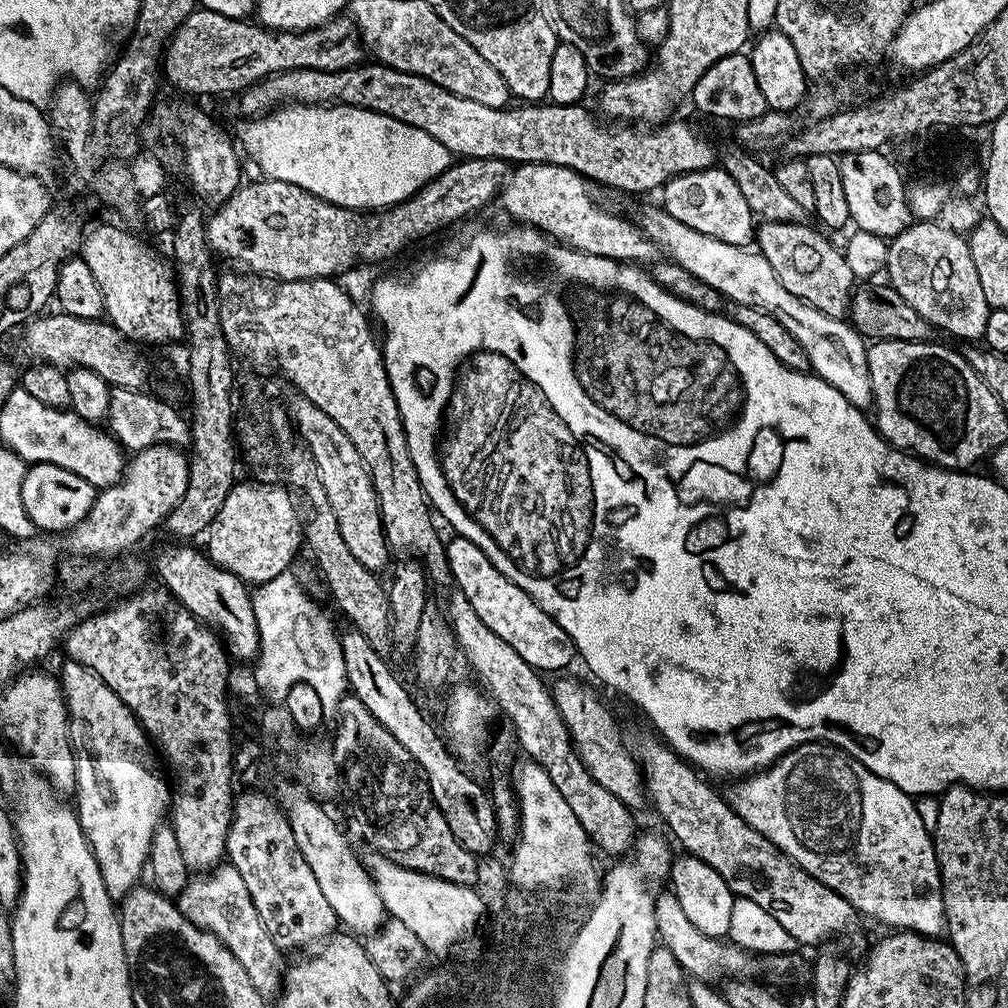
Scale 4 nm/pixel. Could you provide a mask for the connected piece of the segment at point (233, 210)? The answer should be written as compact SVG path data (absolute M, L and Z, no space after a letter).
M460 158L457 159L438 178L434 178L427 186L415 192L409 200L402 201L401 204L393 204L391 208L381 208L379 210L357 210L355 208L343 208L337 204L331 204L311 196L306 190L294 186L290 182L278 182L267 178L259 178L253 184L241 183L237 192L226 203L219 205L215 209L213 216L209 215L206 220L208 246L217 257L225 256L228 260L233 260L236 264L241 264L241 269L255 274L260 278L271 278L274 280L318 280L321 278L340 278L343 272L351 270L355 264L376 264L379 260L388 260L391 256L396 256L399 252L407 250L411 244L416 244L419 240L424 240L427 236L432 236L435 232L440 232L443 228L448 228L451 224L456 224L459 220L464 220L467 216L472 216L475 212L480 212L488 203L495 201L499 197L500 190L504 186L504 181L508 178L510 171L509 161L498 158Z

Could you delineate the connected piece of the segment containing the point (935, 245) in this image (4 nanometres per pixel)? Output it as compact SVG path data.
M913 222L906 230L891 237L888 245L887 283L899 296L922 318L926 318L933 329L949 332L964 342L976 342L986 330L986 318L990 311L986 302L986 294L982 294L982 285L978 282L978 269L974 266L974 258L970 258L970 246L963 235L953 230L946 230L935 222Z

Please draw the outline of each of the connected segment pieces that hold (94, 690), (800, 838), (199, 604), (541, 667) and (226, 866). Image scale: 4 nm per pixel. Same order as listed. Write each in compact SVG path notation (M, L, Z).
M71 662L65 665L58 672L58 679L64 692L64 704L68 708L68 737L74 756L74 811L80 820L80 829L92 847L106 890L113 898L123 898L141 883L140 875L143 872L145 875L152 854L152 839L170 812L170 784L162 775L152 741L122 698L118 698L118 694L114 694L114 690L110 690L110 686L106 686L106 682L102 682L102 678L88 668Z
M817 742L815 744L799 744L797 748L792 748L789 752L783 754L767 768L752 773L735 781L730 795L732 810L745 820L758 834L762 834L778 850L793 860L802 870L806 870L818 882L830 886L842 898L851 902L853 909L857 913L865 912L868 916L873 916L876 920L881 920L884 924L889 924L889 929L903 930L906 932L917 932L919 936L925 938L936 938L945 931L946 921L944 919L944 887L940 881L940 863L936 857L936 846L934 843L933 833L922 822L922 814L918 807L917 801L913 797L907 796L894 782L886 782L886 778L878 778L862 762L855 760L853 756L847 756L841 748L834 747L833 744Z
M192 546L176 547L180 548L166 553L156 564L156 572L160 575L159 583L171 592L173 601L183 611L189 612L209 629L217 628L221 632L219 635L233 661L255 661L260 655L260 639L258 626L254 622L253 593L249 585L234 574L217 568L201 549L199 552L196 548L188 548Z
M457 535L451 539L446 544L451 583L460 587L457 588L459 595L467 598L478 618L482 618L482 622L486 622L486 626L494 630L498 638L502 638L502 642L510 642L510 646L518 650L518 655L541 674L560 672L572 659L577 659L577 650L566 630L562 630L562 626L558 626L550 614L543 612L538 602L526 594L526 590L507 580L490 562L490 558L486 558L486 554L474 546L474 542Z
M221 862L203 874L193 875L175 897L174 903L184 917L194 922L194 926L204 928L220 940L226 950L238 958L238 962L242 962L242 970L250 974L250 982L254 982L254 990L258 990L258 994L272 998L281 991L282 950L274 938L270 938L266 926L262 926L262 918L258 918L258 910L254 910L254 898L250 898L250 890L246 890L242 874L238 874L232 864Z

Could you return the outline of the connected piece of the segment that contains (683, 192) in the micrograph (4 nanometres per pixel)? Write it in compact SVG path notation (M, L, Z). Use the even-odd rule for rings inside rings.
M720 166L705 168L703 172L689 172L683 176L673 176L663 185L664 201L662 207L678 222L706 234L710 238L718 238L730 246L748 248L754 240L754 215L746 204L742 191L734 182L732 172L723 172Z

